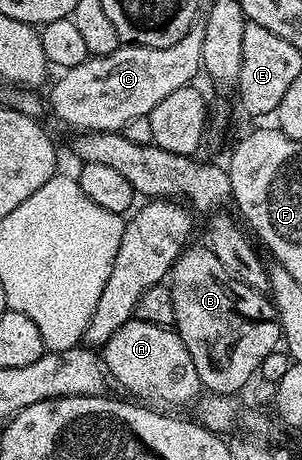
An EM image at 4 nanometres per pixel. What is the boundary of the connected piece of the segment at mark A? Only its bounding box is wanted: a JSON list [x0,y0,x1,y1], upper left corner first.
[100,320,203,408]

